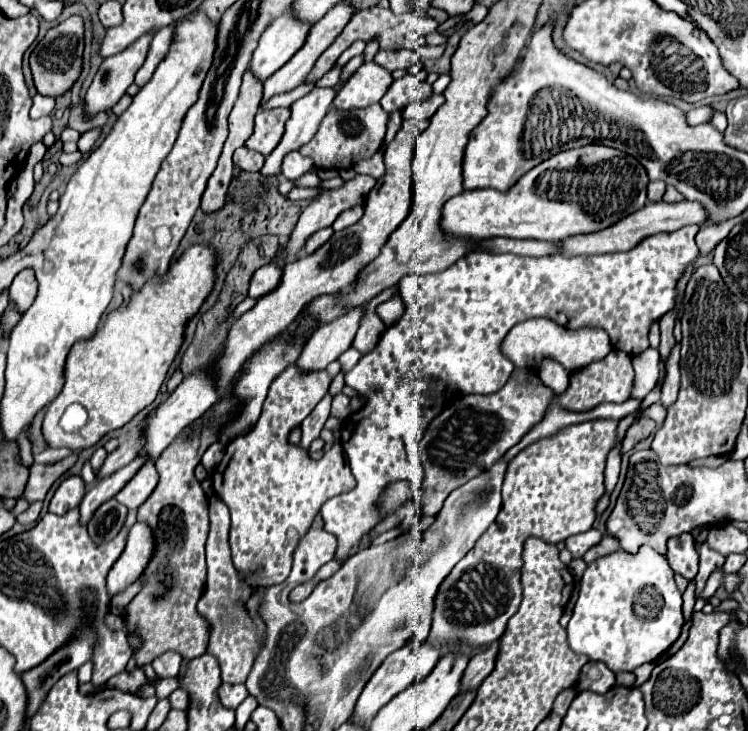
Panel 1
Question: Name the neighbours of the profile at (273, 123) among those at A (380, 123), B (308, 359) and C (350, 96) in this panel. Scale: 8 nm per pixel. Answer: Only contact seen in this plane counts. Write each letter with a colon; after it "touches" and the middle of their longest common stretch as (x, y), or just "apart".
A: apart
B: apart
C: apart

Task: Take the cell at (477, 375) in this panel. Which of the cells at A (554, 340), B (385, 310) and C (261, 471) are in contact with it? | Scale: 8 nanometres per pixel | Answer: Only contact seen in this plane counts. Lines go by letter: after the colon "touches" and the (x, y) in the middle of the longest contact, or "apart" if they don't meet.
A: touches (558, 324)
B: touches (403, 311)
C: touches (350, 471)

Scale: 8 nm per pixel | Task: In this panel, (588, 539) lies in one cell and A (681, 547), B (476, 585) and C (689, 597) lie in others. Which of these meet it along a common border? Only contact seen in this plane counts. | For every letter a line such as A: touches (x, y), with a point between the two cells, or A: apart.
A: apart
B: touches (577, 533)
C: apart

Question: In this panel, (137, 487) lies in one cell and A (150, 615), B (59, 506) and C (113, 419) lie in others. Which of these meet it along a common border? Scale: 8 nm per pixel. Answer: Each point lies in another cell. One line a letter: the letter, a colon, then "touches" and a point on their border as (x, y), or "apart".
A: touches (154, 488)
B: apart
C: apart

